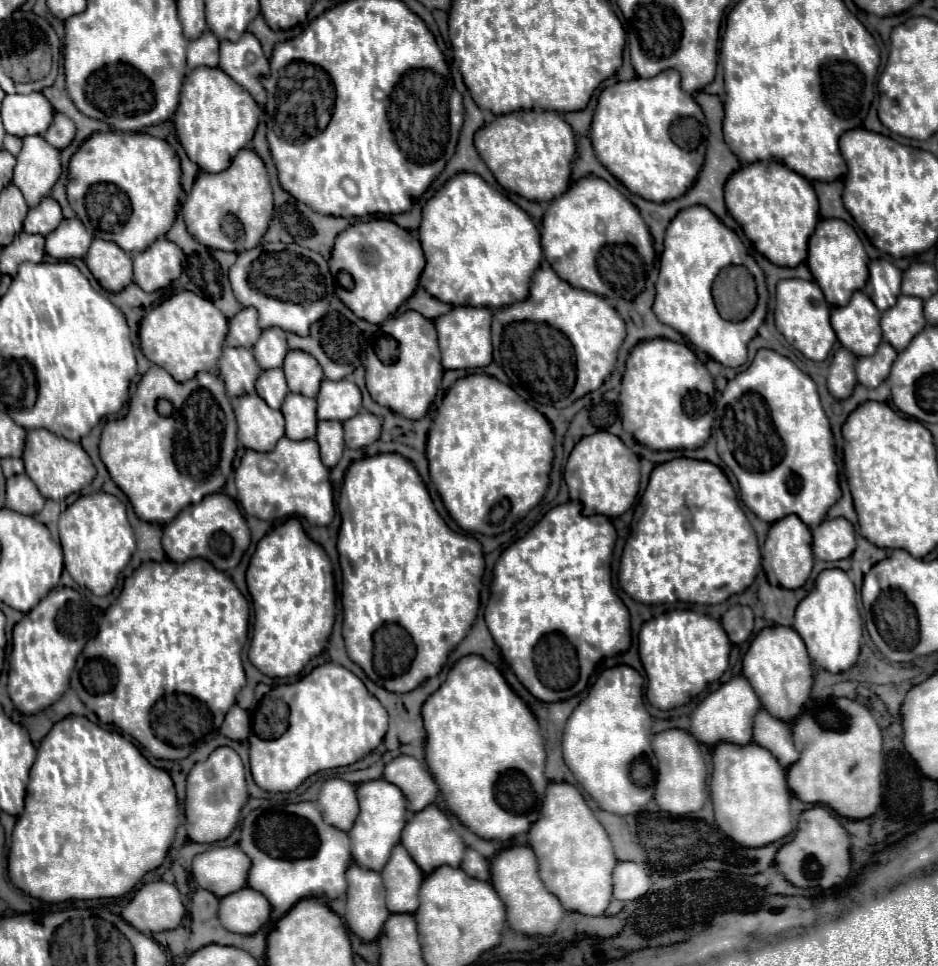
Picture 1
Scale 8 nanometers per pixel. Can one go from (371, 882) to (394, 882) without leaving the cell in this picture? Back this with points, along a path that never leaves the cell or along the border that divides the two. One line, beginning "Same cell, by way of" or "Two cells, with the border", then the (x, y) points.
Two cells, with the border (381, 874), (386, 891), (387, 909), (390, 911), (390, 914)

